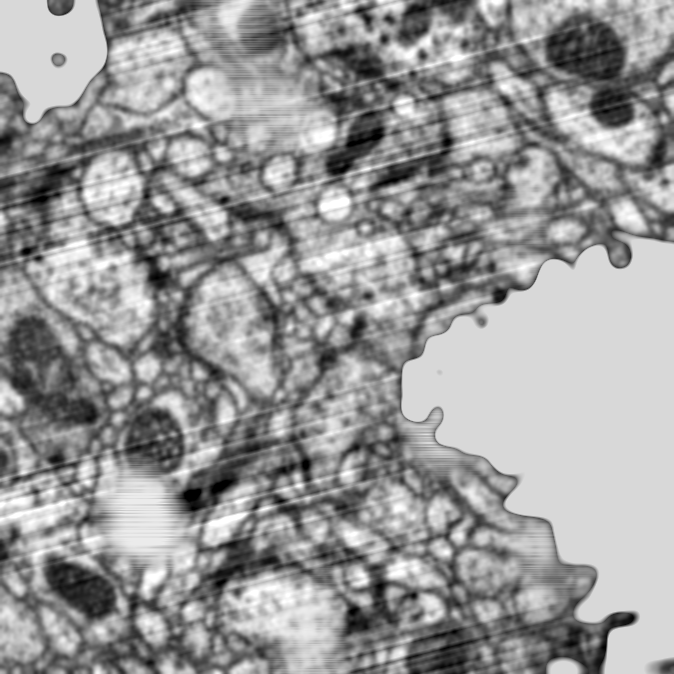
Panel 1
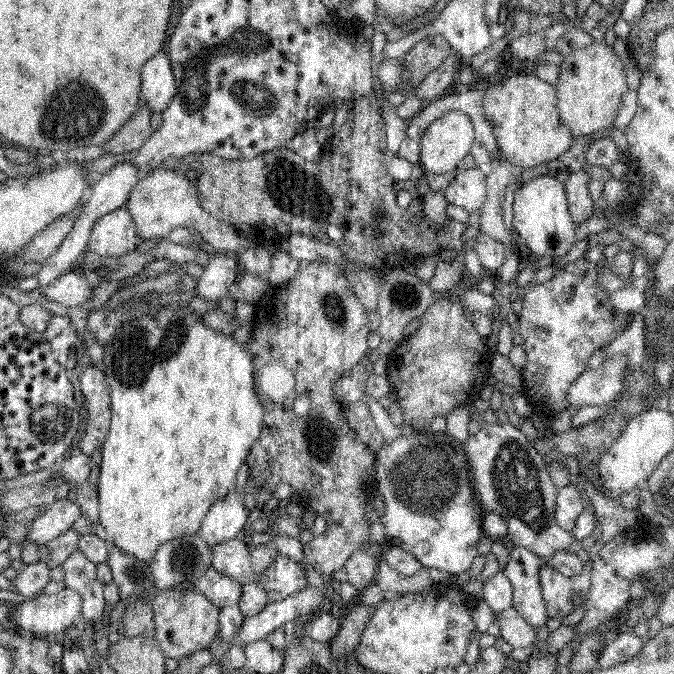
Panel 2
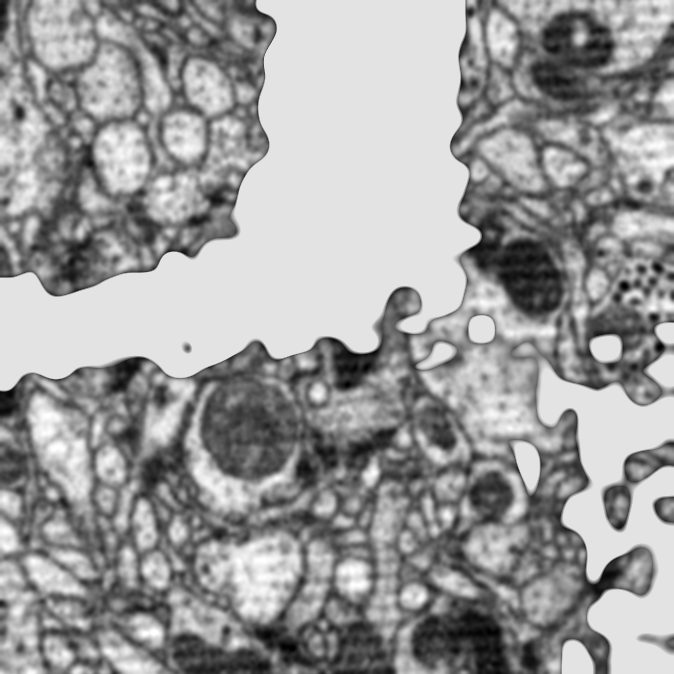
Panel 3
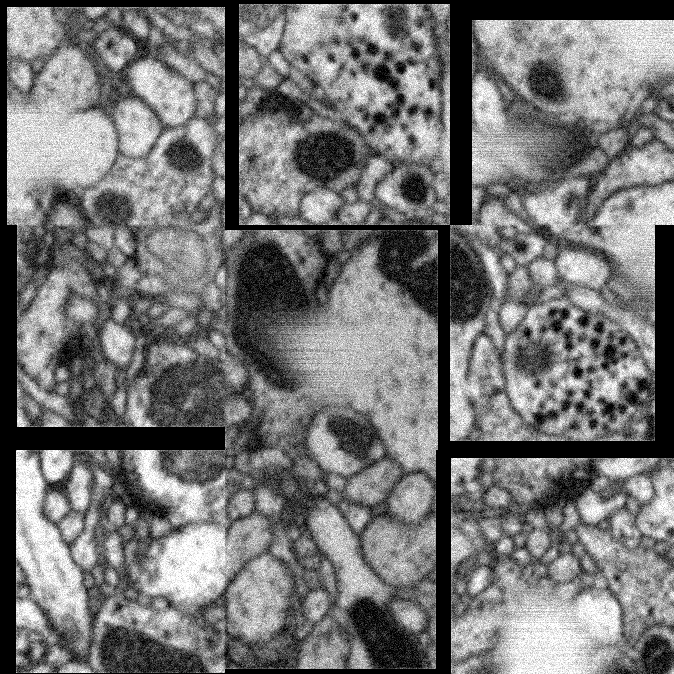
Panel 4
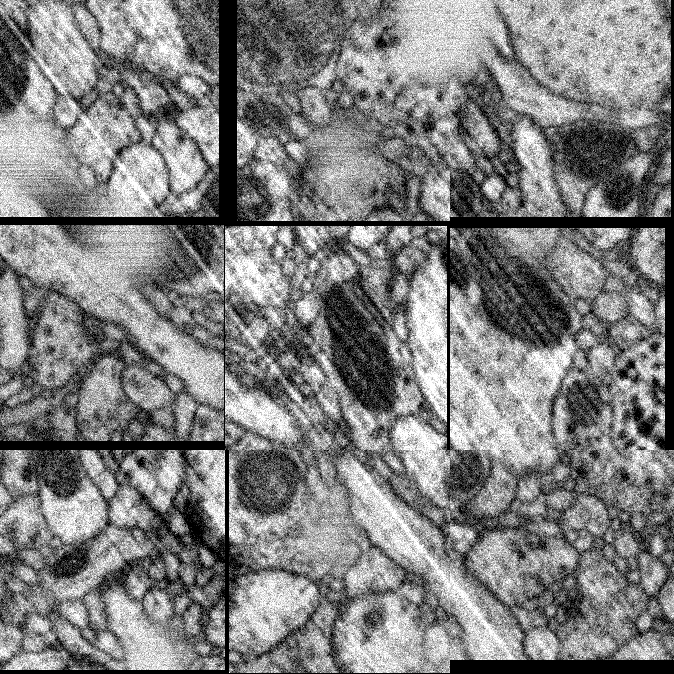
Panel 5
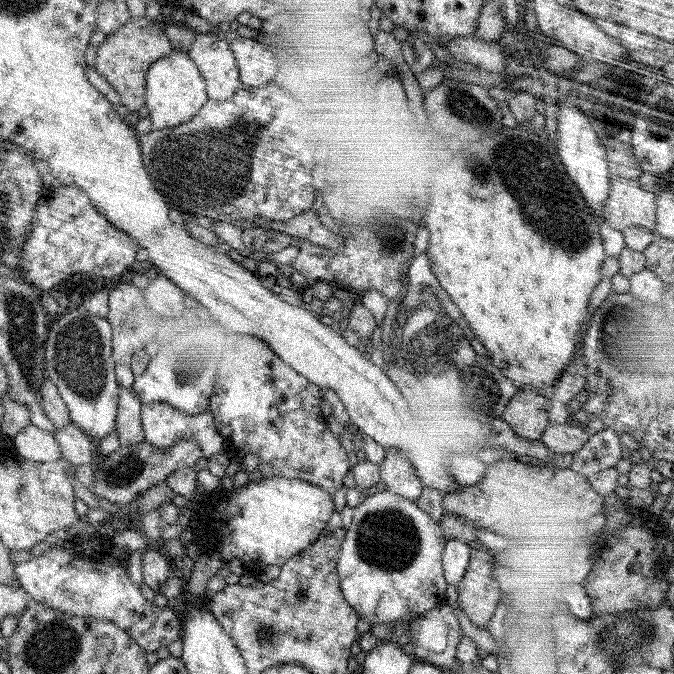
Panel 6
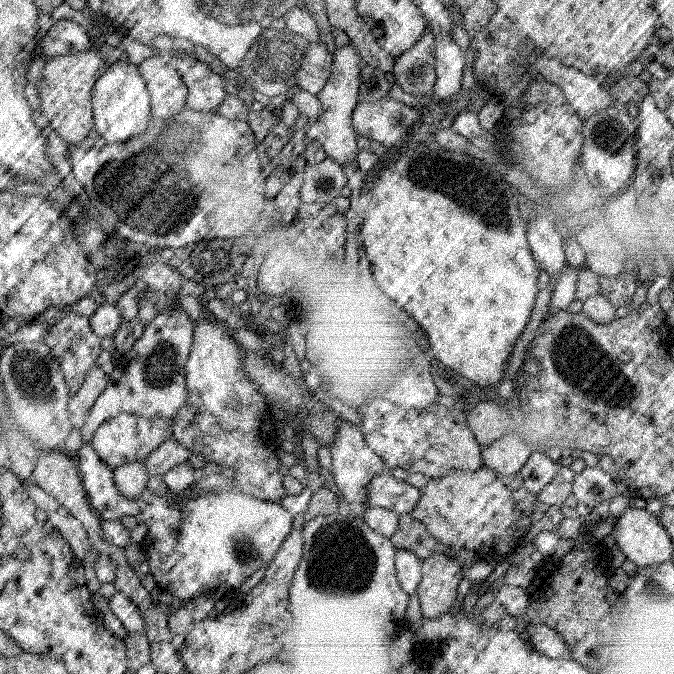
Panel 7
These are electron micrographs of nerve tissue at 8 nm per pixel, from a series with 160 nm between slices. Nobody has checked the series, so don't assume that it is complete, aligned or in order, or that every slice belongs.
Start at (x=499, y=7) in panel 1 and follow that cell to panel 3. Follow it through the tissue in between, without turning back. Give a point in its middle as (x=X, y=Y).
(x=502, y=37)

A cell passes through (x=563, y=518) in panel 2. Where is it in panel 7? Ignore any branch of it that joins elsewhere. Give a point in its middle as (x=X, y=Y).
(x=127, y=437)

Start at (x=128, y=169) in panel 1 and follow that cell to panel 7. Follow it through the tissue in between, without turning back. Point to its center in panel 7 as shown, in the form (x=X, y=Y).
(x=122, y=100)

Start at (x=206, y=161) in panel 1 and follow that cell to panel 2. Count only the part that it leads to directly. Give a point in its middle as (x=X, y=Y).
(x=466, y=191)

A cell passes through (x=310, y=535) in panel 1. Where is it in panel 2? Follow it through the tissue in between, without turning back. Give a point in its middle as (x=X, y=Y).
(x=360, y=570)

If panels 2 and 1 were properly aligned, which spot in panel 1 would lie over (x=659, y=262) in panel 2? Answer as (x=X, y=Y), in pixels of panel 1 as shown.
(x=4, y=223)

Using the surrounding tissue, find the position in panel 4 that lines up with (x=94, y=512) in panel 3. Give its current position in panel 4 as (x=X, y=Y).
(x=37, y=507)

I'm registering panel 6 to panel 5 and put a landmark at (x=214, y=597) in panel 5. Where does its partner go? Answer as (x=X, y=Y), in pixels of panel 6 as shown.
(x=237, y=518)

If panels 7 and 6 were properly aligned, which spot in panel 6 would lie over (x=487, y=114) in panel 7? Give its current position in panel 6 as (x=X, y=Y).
(x=539, y=94)

